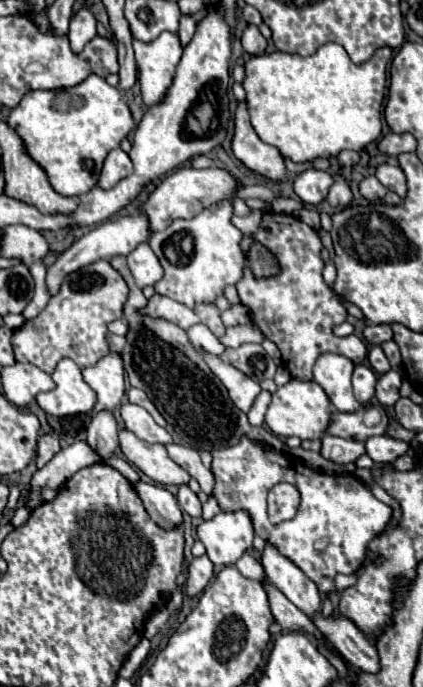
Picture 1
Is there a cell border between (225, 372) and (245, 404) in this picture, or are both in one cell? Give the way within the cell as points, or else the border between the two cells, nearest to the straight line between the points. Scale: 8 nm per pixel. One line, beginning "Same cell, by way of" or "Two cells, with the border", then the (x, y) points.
Same cell, by way of (238, 388)

